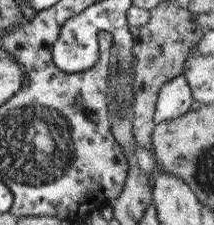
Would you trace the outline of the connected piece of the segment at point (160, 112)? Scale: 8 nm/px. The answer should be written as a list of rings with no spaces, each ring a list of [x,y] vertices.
[[[180,73],[160,86],[155,103],[153,121],[157,124],[178,118],[178,116],[190,109],[192,100],[186,78]]]

